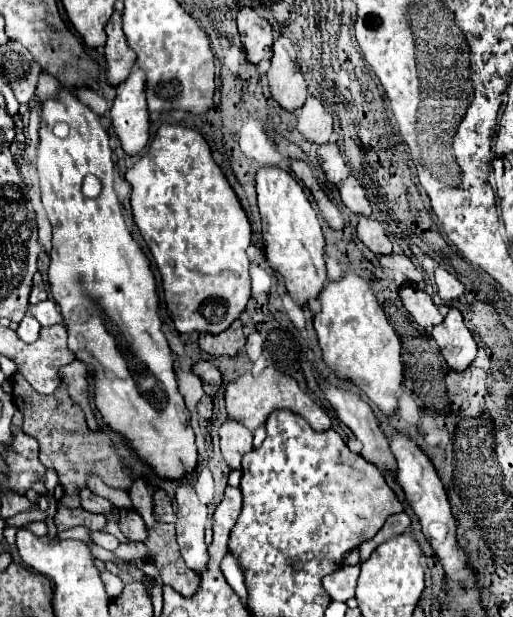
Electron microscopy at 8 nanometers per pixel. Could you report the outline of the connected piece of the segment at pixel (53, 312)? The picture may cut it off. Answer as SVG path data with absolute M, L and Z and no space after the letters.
M47 299L47 301L41 301L41 303L37 303L37 305L29 305L29 307L27 307L27 313L33 315L43 327L47 327L47 325L57 325L57 323L63 321L59 309L55 309L55 303L49 301L49 299Z

